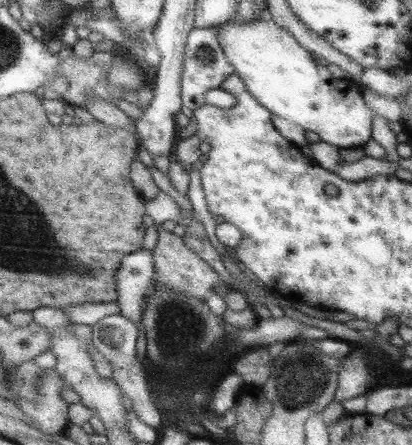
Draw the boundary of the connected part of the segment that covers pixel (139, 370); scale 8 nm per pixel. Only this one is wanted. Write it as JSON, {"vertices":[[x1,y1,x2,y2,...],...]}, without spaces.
{"vertices":[[120,313,105,315,91,326,90,342,92,346,114,367,111,381,117,384,117,389,131,400,131,411,143,424,157,429,163,421,163,413,157,409,157,405,151,403,149,395,149,377,145,364,139,364,135,358,135,339,138,338,139,330,130,319]]}

